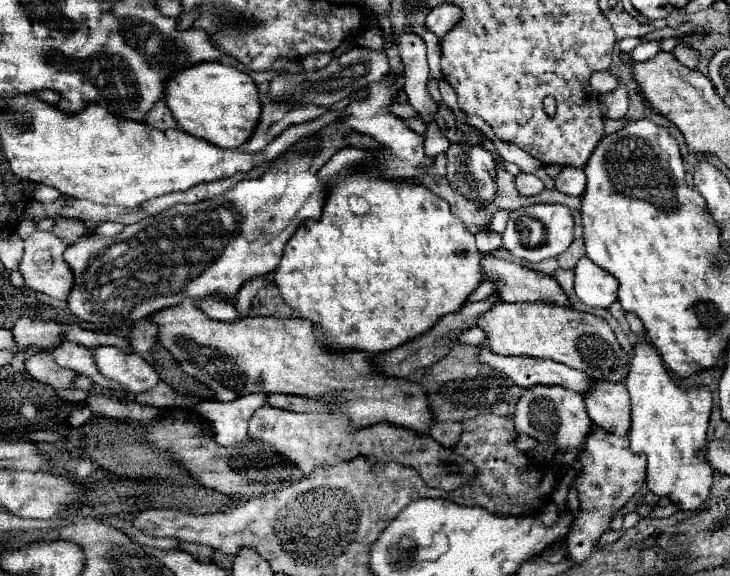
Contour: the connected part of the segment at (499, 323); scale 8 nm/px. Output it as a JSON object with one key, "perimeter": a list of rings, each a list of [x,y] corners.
{"perimeter":[[[495,302],[495,306],[477,318],[477,326],[485,332],[489,348],[503,356],[549,358],[581,370],[595,380],[623,382],[629,372],[629,354],[621,350],[609,324],[601,316],[579,312],[573,306],[557,306],[551,302]]]}

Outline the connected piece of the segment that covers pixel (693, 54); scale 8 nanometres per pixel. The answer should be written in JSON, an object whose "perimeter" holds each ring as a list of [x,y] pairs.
{"perimeter":[[[677,46],[677,48],[673,50],[673,54],[675,54],[675,58],[677,58],[681,64],[685,64],[687,68],[697,68],[697,66],[699,66],[699,52],[693,50],[693,48]]]}

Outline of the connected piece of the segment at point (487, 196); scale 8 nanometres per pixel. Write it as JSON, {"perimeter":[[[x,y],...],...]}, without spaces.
{"perimeter":[[[451,142],[445,152],[447,180],[455,192],[467,200],[491,202],[497,194],[495,162],[489,150],[481,144],[469,146],[467,142]]]}

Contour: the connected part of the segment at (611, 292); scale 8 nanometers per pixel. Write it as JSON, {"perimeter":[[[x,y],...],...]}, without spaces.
{"perimeter":[[[581,256],[575,266],[575,294],[591,308],[609,308],[617,300],[619,282],[601,270],[587,256]]]}

